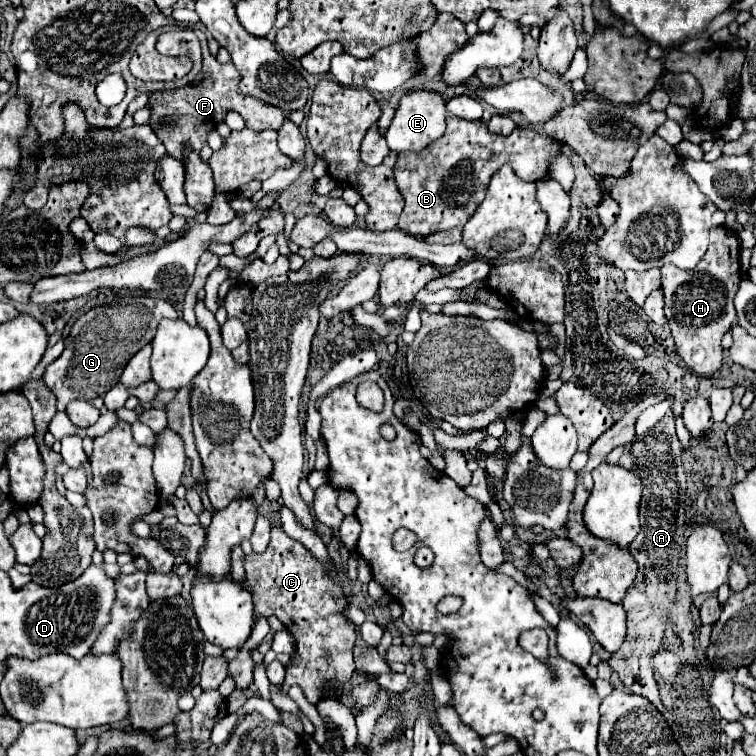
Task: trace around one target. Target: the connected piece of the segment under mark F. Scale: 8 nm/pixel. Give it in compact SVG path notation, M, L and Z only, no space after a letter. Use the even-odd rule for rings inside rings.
M197 29L198 39L201 43L203 67L199 73L199 79L193 81L191 85L179 87L179 89L163 89L163 91L153 91L149 95L149 125L155 131L155 135L163 141L167 153L171 157L175 157L177 161L185 163L185 151L187 147L191 147L193 151L201 153L201 147L207 143L207 135L211 131L215 131L215 127L219 123L225 121L225 115L229 111L239 113L245 119L245 125L251 129L275 129L279 131L283 121L285 121L285 111L271 107L271 105L263 105L263 101L255 101L243 93L239 93L237 83L239 83L239 73L237 69L229 63L221 65L217 63L217 75L215 75L215 57L209 53L206 35ZM203 43L205 49L203 49Z

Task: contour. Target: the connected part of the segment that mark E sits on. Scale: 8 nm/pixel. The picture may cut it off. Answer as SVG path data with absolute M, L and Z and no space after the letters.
M411 91L407 93L395 111L395 117L385 133L387 145L391 151L421 151L435 139L443 137L445 133L445 119L447 119L447 109L445 101L441 99L439 93L435 91Z

